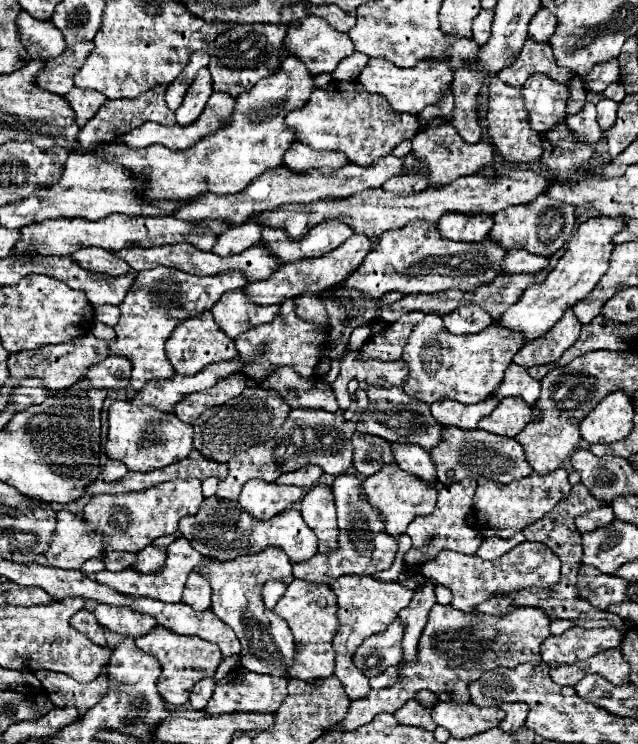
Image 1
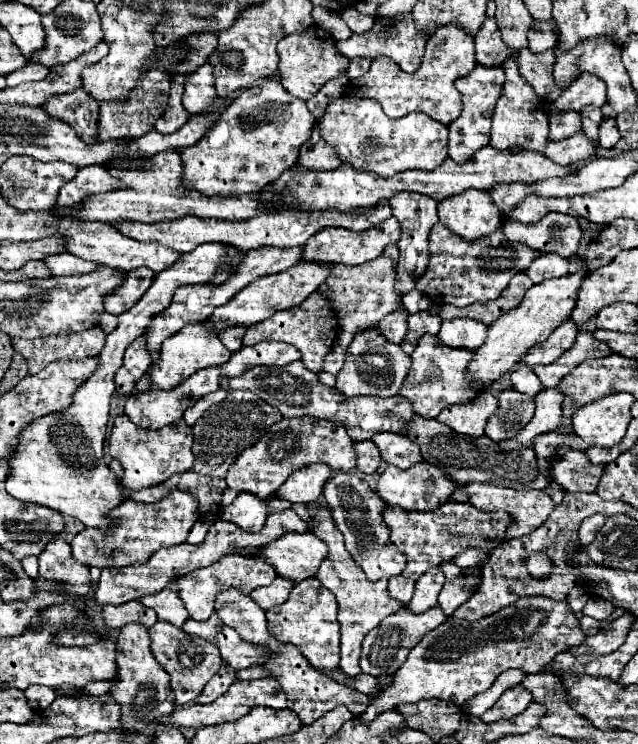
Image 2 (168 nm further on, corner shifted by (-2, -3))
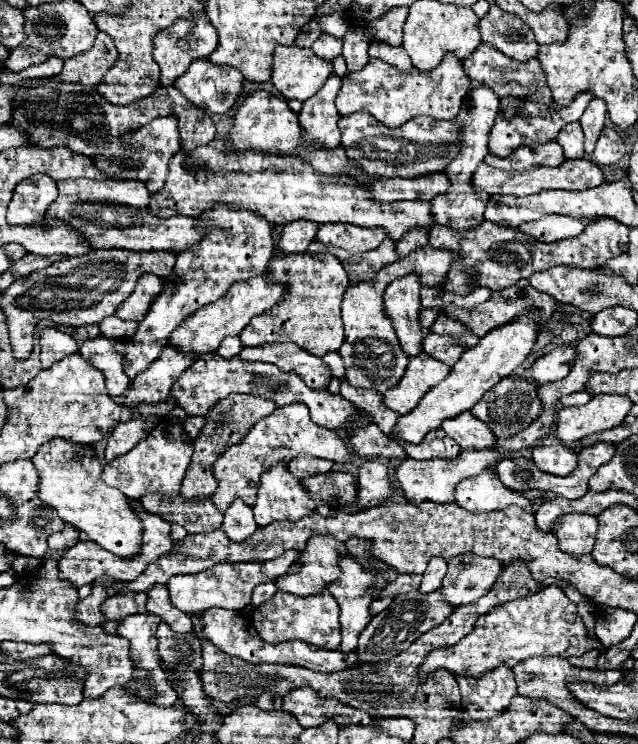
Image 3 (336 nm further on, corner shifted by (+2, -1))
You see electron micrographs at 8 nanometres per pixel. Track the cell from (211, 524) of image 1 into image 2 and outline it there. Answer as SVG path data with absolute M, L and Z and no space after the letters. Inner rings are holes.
M286 533L274 539L270 545L254 551L256 559L274 565L280 577L302 581L314 577L322 559L326 557L326 543L312 533Z

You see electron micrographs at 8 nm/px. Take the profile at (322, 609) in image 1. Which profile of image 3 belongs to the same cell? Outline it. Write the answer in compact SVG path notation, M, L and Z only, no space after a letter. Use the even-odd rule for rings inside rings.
M278 589L274 597L252 613L254 629L258 629L258 635L266 643L282 643L290 639L300 639L310 645L318 645L322 649L338 649L340 647L340 621L338 621L338 603L330 593L322 593L322 597L294 597L292 593L286 593Z

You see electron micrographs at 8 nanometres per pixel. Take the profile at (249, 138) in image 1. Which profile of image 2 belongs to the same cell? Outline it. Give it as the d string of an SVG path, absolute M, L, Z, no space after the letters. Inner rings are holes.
M266 79L258 87L244 89L230 107L220 115L220 119L210 127L208 135L202 137L196 145L178 149L182 159L182 185L204 195L248 195L262 191L266 183L278 179L278 175L286 169L292 169L298 161L300 145L312 135L314 129L314 115L308 111L306 101L290 95L280 81Z

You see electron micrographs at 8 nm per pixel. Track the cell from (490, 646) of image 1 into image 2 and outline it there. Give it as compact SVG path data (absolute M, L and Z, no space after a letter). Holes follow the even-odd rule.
M522 597L514 605L478 621L448 617L442 625L422 637L422 643L410 651L406 663L394 673L386 691L374 697L356 721L366 725L378 713L422 699L440 699L462 707L468 699L486 691L500 673L508 669L540 673L556 653L582 643L582 639L584 633L570 605L548 597Z

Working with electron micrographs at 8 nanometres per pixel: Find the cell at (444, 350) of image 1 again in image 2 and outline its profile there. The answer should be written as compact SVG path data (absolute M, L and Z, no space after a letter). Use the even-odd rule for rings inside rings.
M422 335L422 339L416 343L412 357L412 367L406 377L406 383L400 391L402 397L410 399L414 405L416 415L432 419L436 417L446 405L454 403L470 403L476 399L484 389L478 387L474 381L468 381L468 365L474 359L472 349L460 349L460 347L448 347L440 343L438 335Z

